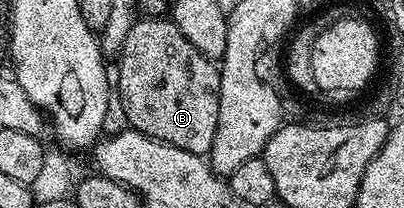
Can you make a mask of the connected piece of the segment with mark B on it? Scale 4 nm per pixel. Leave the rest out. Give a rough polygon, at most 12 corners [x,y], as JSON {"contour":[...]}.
{"contour":[[166,16],[116,63],[129,129],[209,155],[219,67]]}

